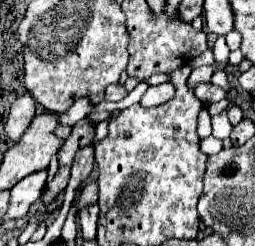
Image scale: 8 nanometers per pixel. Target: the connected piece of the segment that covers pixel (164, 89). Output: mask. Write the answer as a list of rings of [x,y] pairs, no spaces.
[[[159,84],[159,86],[151,86],[143,98],[141,98],[141,106],[159,106],[167,100],[171,100],[175,96],[175,86],[173,84]]]

